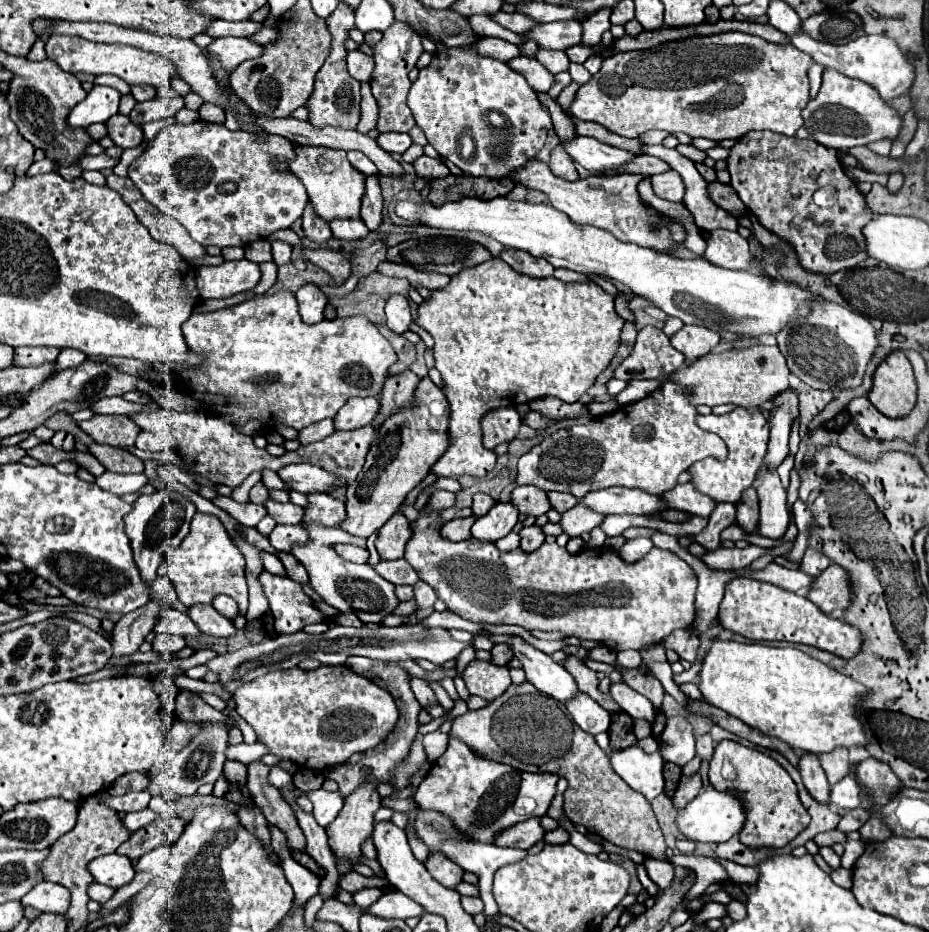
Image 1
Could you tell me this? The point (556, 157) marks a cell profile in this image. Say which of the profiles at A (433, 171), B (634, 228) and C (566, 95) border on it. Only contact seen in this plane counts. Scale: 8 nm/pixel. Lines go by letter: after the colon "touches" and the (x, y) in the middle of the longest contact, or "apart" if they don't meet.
A: apart
B: touches (560, 177)
C: apart

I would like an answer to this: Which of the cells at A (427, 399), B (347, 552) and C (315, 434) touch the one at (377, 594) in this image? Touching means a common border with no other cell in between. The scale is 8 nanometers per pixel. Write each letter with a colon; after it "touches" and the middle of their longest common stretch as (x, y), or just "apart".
A: touches (351, 534)
B: touches (346, 559)
C: apart

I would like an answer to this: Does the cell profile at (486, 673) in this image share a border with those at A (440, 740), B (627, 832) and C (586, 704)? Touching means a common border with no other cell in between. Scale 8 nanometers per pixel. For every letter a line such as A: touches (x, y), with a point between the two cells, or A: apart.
A: apart
B: touches (501, 694)
C: apart

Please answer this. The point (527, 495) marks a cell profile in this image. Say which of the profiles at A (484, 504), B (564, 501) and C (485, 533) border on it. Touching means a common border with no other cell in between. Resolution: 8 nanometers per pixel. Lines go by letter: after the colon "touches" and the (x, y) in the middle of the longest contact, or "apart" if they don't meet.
A: apart
B: touches (549, 501)
C: touches (515, 507)

